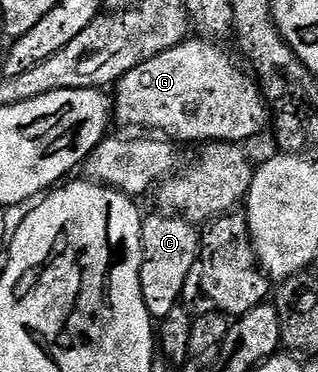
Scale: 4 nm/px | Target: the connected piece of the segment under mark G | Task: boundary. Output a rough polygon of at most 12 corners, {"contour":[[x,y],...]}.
{"contour":[[185,40],[115,83],[115,121],[248,144],[270,122],[255,77]]}

